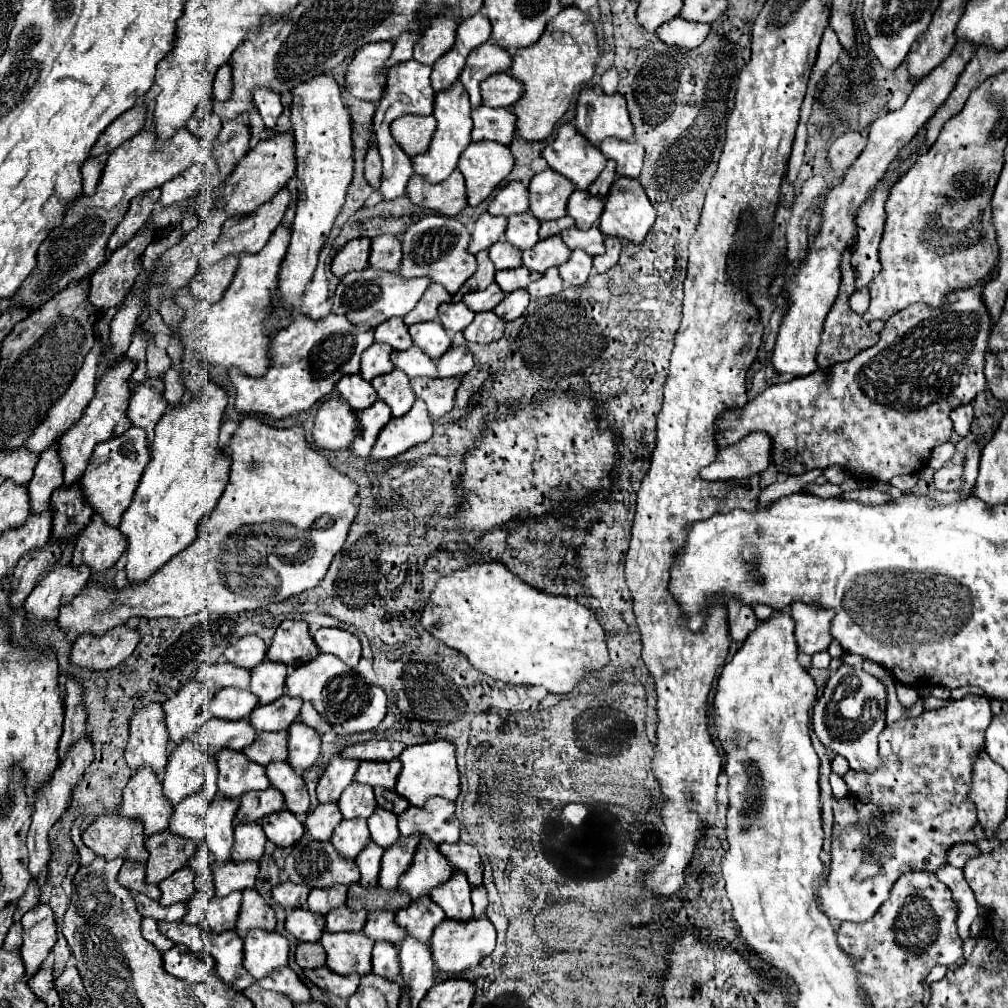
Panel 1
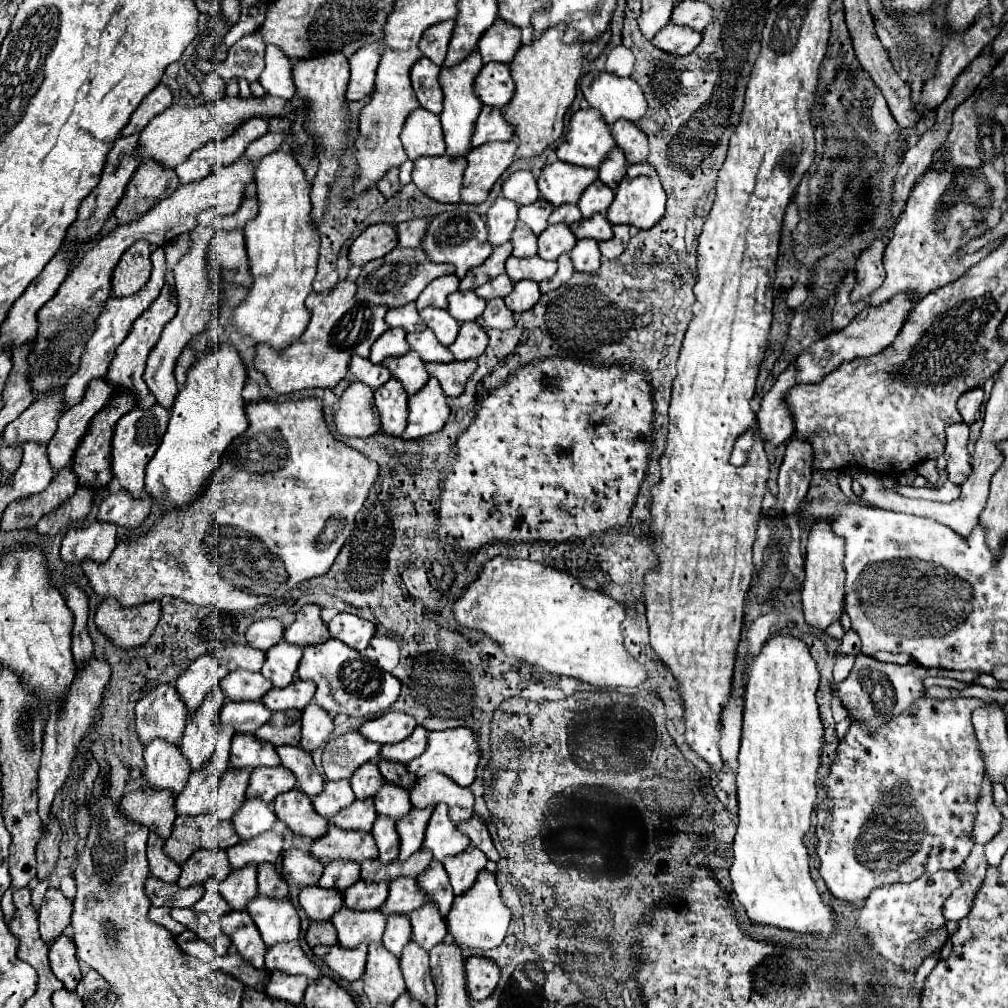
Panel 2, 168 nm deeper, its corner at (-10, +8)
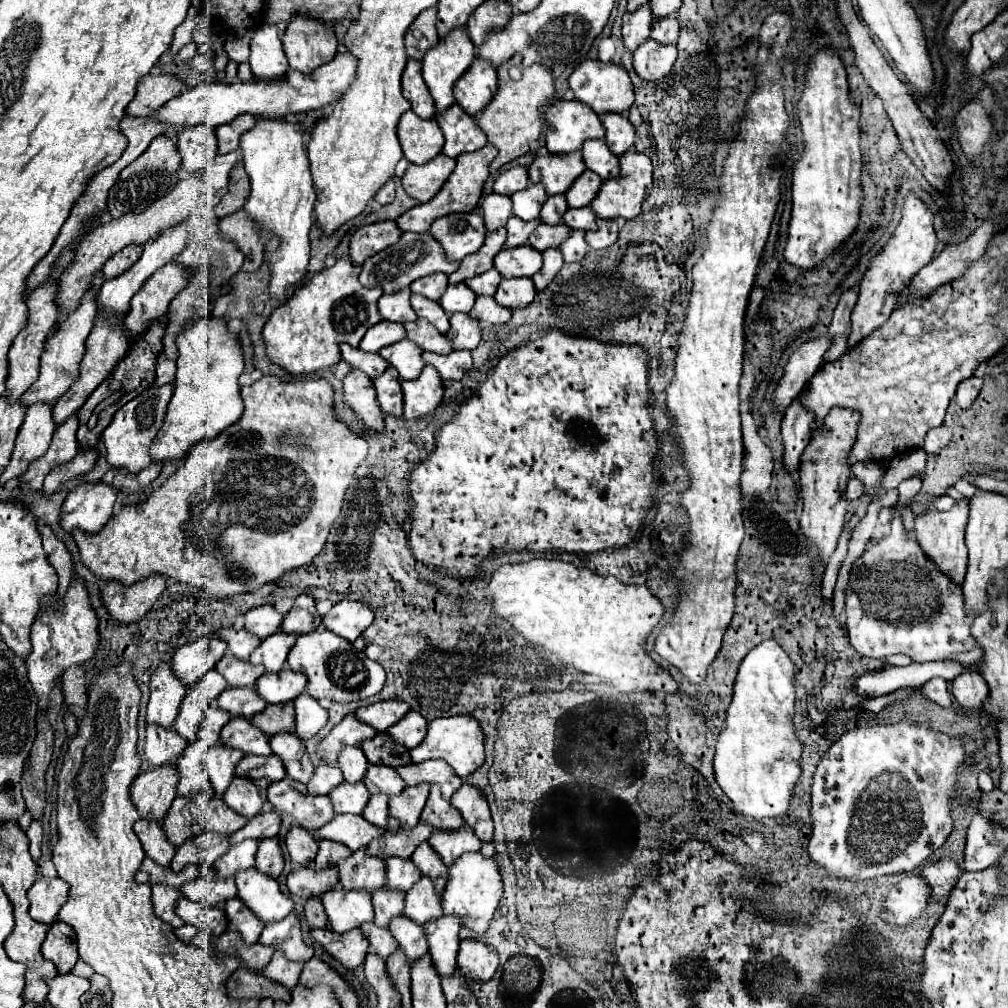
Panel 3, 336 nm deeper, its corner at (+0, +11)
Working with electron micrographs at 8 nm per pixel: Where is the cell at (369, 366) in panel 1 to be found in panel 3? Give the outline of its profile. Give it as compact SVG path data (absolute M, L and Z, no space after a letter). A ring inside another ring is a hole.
M383 320L383 322L379 322L379 324L375 324L367 330L359 348L363 352L379 352L383 346L391 346L391 344L403 340L403 338L405 338L403 324Z

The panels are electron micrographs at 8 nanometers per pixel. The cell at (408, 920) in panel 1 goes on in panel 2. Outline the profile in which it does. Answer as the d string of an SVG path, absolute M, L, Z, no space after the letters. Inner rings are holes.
M431 861L427 873L423 873L423 877L417 877L417 883L437 903L441 915L445 917L451 909L451 903L453 903L455 895L451 893L451 883L449 883L447 871L443 869L443 863L441 861Z

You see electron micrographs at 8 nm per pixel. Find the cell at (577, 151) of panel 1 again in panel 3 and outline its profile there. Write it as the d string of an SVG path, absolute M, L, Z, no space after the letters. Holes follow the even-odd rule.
M561 100L547 108L547 150L551 154L569 154L581 150L589 138L603 138L605 128L599 116L579 100Z

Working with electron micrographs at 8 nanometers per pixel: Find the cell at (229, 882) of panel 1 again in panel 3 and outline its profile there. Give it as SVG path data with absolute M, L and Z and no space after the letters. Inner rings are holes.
M275 810L265 812L265 814L257 814L257 818L247 820L247 824L241 830L237 830L229 836L229 844L235 846L247 838L257 840L257 842L261 842L265 838L275 838L279 832L279 826L281 826L281 816Z

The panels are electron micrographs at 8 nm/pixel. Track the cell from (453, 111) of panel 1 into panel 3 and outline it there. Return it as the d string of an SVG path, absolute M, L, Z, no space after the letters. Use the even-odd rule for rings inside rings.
M453 30L449 38L439 40L439 44L429 50L423 58L423 80L435 100L435 118L455 104L453 86L461 74L475 60L475 46L469 42L465 30Z

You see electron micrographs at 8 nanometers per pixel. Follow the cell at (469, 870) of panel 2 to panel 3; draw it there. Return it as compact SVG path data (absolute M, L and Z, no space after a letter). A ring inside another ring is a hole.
M461 828L457 830L457 834L431 834L429 846L443 858L445 866L451 868L459 856L467 852L479 852L481 842L477 842L473 830Z

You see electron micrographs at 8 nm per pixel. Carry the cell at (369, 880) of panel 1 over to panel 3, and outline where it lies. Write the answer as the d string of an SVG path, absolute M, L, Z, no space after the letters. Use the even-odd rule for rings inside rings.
M371 798L363 810L363 818L385 832L397 832L397 824L389 818L387 798Z

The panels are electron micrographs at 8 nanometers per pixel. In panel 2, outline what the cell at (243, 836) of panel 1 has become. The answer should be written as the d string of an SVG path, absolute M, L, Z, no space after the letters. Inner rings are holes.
M245 799L243 805L235 811L235 817L231 821L241 839L251 839L263 831L269 831L275 819L277 819L275 813L269 809L269 805L263 805L263 801Z

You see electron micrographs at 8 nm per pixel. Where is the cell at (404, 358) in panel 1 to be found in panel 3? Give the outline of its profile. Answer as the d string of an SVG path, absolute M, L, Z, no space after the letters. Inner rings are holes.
M423 318L415 322L405 322L403 326L407 332L407 338L413 340L421 350L429 350L435 354L449 354L453 350L449 346L447 336L437 334L437 330L433 330L433 326L429 326L429 322L425 322Z

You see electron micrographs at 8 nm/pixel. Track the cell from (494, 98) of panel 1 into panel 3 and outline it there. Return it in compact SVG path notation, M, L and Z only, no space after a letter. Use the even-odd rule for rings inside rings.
M475 58L473 66L457 80L453 94L469 114L479 114L497 94L497 70L487 60Z

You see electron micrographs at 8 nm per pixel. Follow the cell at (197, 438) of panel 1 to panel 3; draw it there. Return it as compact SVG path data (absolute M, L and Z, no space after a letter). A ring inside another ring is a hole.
M201 318L201 322L185 326L185 330L177 336L177 348L175 390L167 406L163 426L151 444L151 462L157 464L171 460L181 464L193 446L205 438L215 438L243 414L237 378L245 364L241 344L229 334L225 320Z

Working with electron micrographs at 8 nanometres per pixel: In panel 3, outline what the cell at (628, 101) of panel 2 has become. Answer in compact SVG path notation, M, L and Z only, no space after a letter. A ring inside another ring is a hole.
M585 60L581 62L573 74L569 76L569 86L575 92L575 98L587 106L591 106L599 116L607 112L617 112L617 114L627 114L629 108L635 102L633 94L633 84L629 80L629 74L625 72L623 66L617 64L605 64L601 60Z

